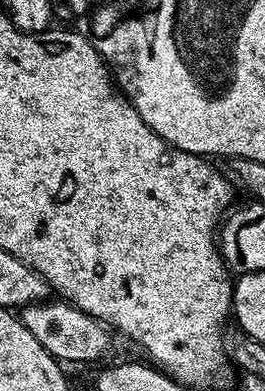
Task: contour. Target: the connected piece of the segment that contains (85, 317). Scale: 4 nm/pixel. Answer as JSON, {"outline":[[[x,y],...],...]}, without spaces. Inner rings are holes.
{"outline":[[[46,300],[22,306],[19,317],[27,332],[31,332],[31,336],[35,336],[35,340],[39,340],[39,344],[43,344],[43,348],[47,348],[47,352],[51,352],[51,356],[62,364],[97,362],[112,348],[115,339],[114,331],[104,322],[64,300]]]}

